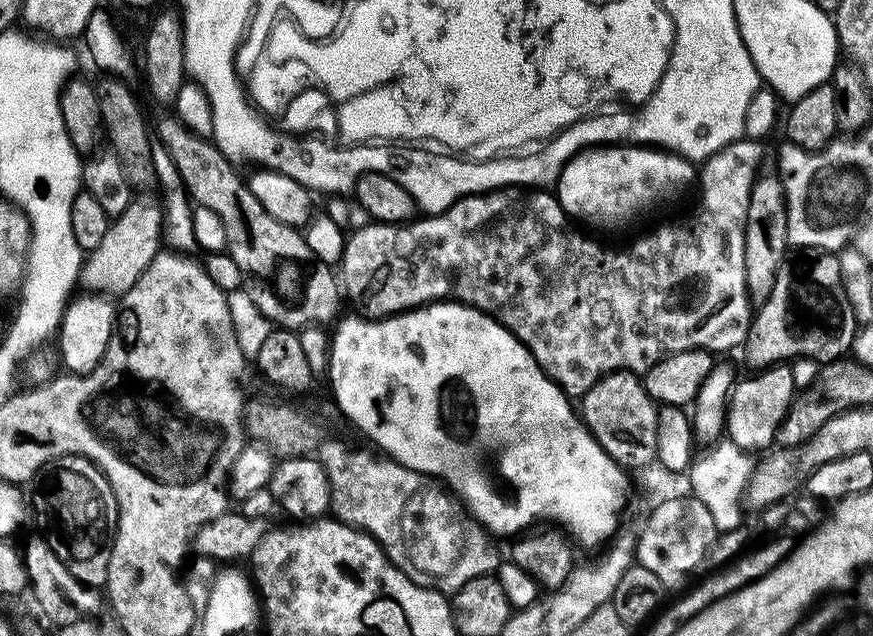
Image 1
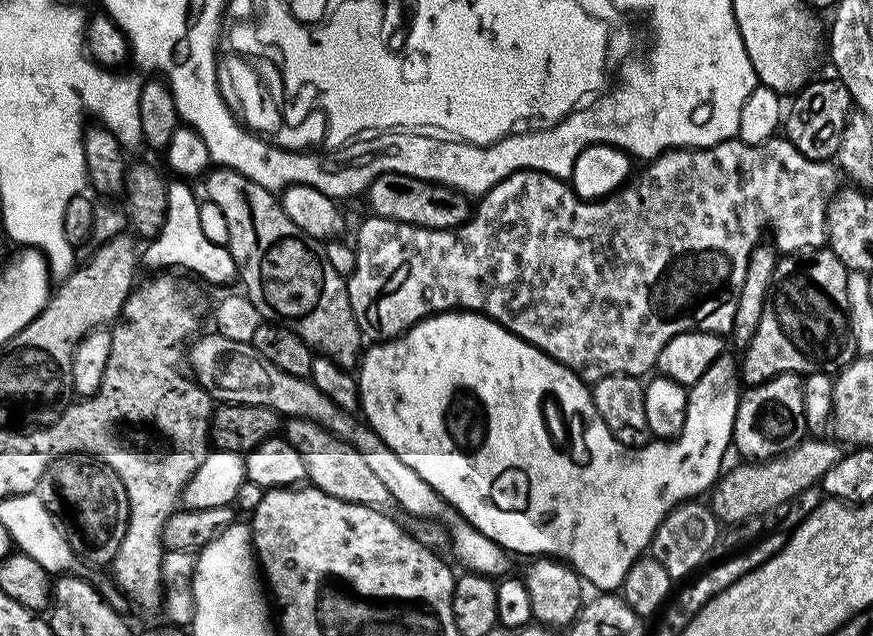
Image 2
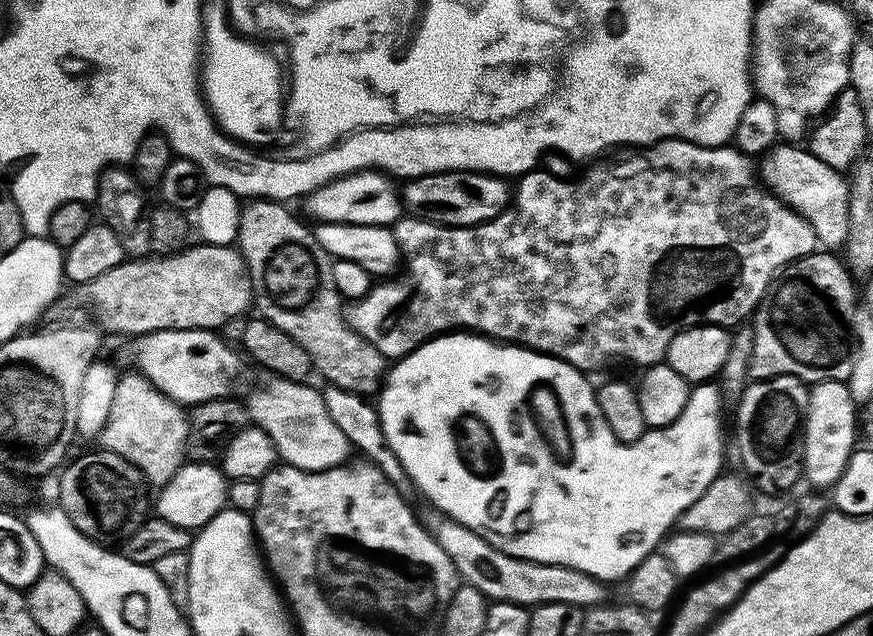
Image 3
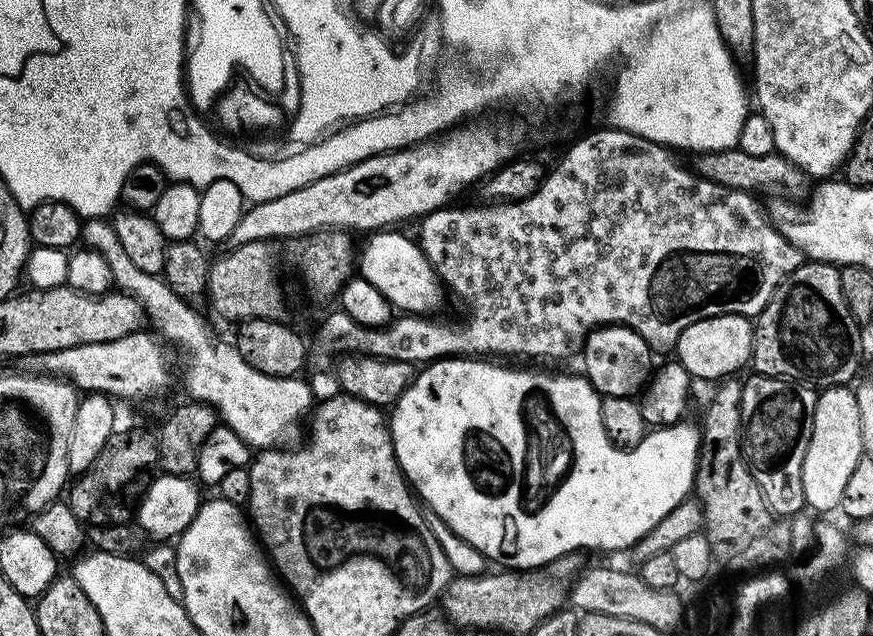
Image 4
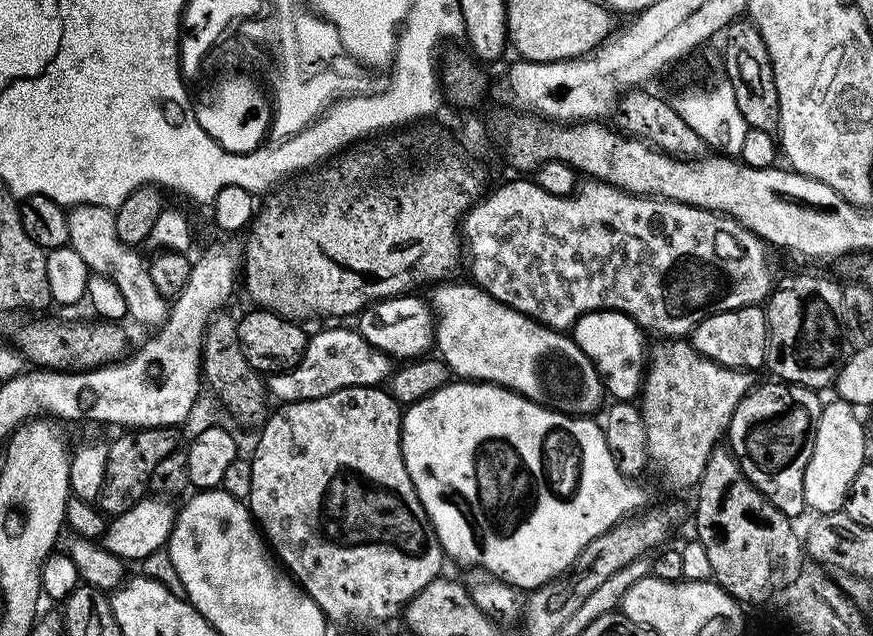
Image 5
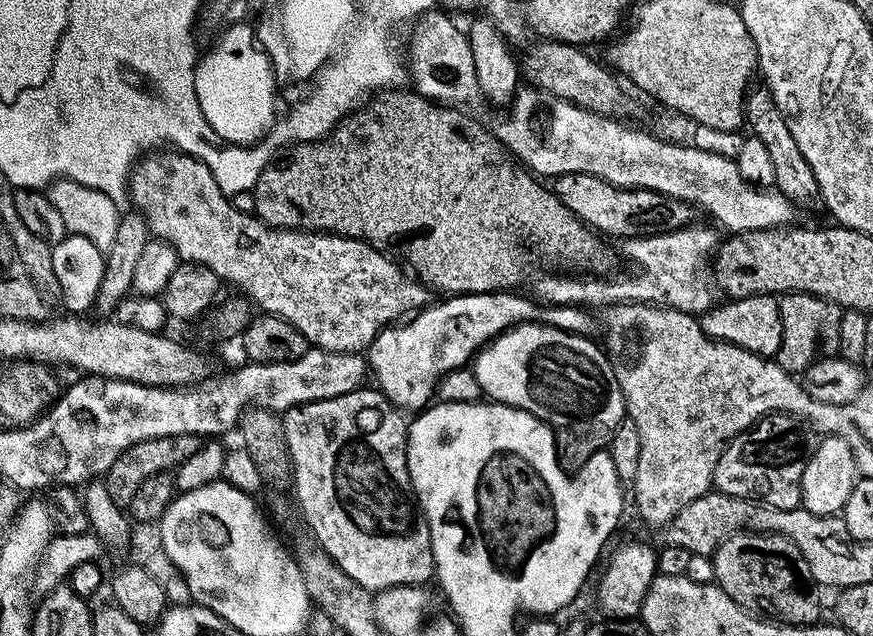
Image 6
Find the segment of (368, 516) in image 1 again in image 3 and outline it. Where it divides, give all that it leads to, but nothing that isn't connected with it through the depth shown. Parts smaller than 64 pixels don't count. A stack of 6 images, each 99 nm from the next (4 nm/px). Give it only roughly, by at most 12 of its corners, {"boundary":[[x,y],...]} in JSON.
{"boundary":[[273,379],[248,401],[277,457],[304,472],[341,467],[352,445],[321,391]]}

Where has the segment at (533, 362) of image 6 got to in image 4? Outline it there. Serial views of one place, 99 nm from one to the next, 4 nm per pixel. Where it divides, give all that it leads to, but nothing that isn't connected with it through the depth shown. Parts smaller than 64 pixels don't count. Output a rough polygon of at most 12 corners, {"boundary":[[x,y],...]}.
{"boundary":[[377,230],[358,272],[393,309],[432,314],[446,297],[419,243]]}

